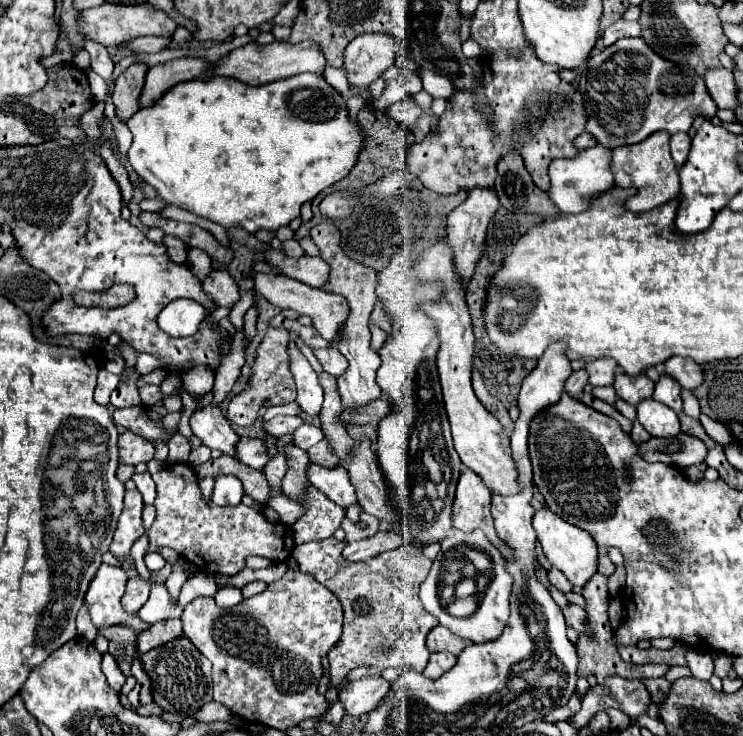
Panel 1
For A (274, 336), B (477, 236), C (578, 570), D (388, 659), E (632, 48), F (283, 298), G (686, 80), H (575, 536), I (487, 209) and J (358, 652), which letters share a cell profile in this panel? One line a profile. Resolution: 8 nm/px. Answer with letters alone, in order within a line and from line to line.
A
B I
C H
D J
E G
F

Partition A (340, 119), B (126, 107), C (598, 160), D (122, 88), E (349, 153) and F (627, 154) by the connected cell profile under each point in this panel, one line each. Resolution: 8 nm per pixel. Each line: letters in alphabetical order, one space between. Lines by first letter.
A E
B D
C
F

